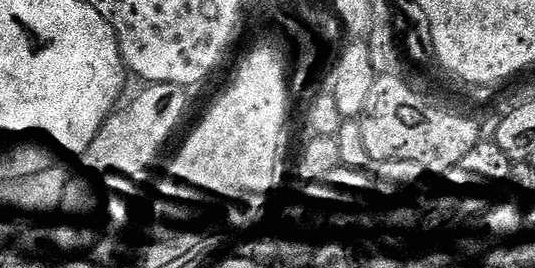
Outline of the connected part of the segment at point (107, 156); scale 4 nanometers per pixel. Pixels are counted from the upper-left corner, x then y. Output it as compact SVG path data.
M150 82L144 89L126 110L118 109L110 114L99 132L95 132L95 140L79 156L83 169L138 176L156 160L189 106L190 91L175 82Z

